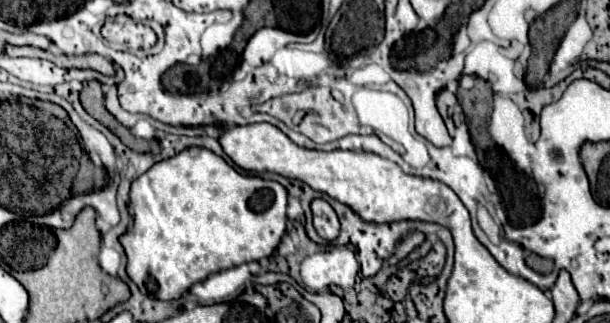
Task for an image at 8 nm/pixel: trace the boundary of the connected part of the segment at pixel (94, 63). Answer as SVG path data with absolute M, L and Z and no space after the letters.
M56 55L52 59L58 67L74 67L74 69L94 69L100 71L102 75L114 75L114 67L108 59L104 59L102 55Z

